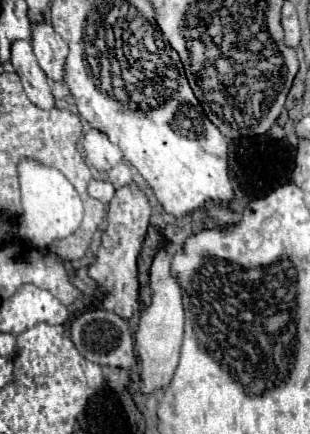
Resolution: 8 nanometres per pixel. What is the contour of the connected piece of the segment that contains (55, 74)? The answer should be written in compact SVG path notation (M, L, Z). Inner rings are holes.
M48 22L32 24L32 48L44 74L54 82L62 82L68 46Z

